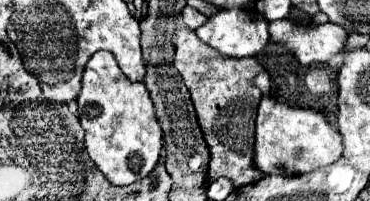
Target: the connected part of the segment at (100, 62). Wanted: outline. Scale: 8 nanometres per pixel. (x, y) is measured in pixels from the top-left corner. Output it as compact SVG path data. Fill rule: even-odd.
M96 51L86 63L86 69L82 75L82 89L76 101L78 101L80 123L86 131L86 137L84 137L86 151L112 185L130 185L134 181L140 181L154 169L162 149L162 131L154 115L152 99L142 81L130 81L126 79L126 75L122 75L116 59L108 51Z

